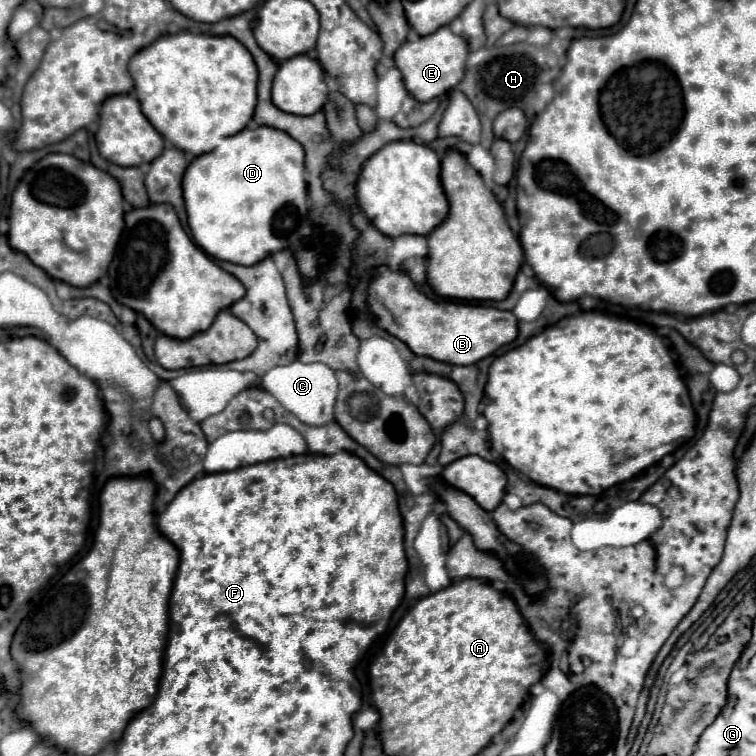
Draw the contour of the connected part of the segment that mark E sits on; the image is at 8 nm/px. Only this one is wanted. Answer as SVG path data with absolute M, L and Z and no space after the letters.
M442 27L432 35L408 39L394 53L394 65L402 73L404 87L416 101L432 101L450 89L454 89L464 77L464 63L468 55L468 43L454 35L450 27Z

